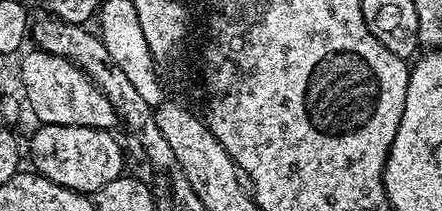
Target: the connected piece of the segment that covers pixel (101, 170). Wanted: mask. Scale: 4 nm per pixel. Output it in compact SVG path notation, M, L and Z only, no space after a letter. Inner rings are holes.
M40 125L37 131L30 135L32 142L32 162L35 173L54 180L62 188L76 190L80 194L95 195L102 184L110 184L110 180L121 177L124 170L124 150L115 138L112 130L97 130L95 126L46 126Z

